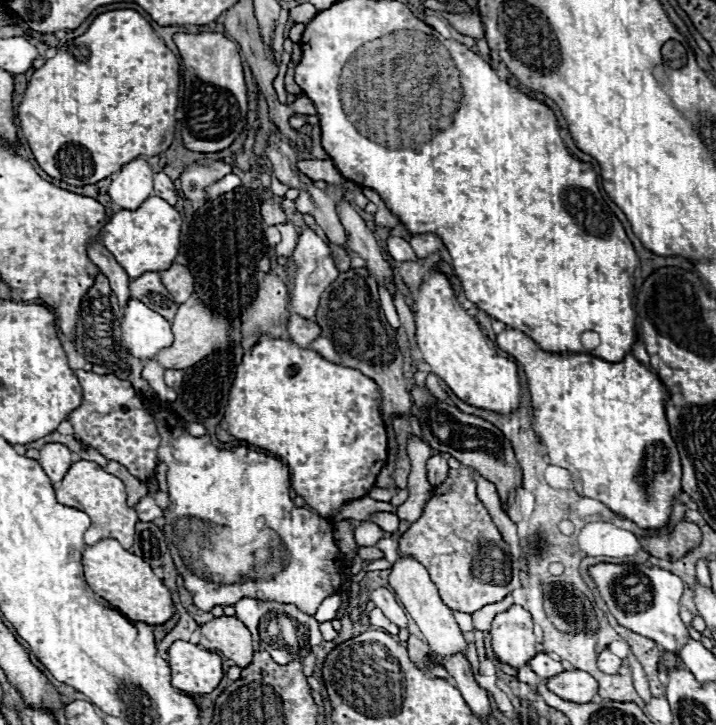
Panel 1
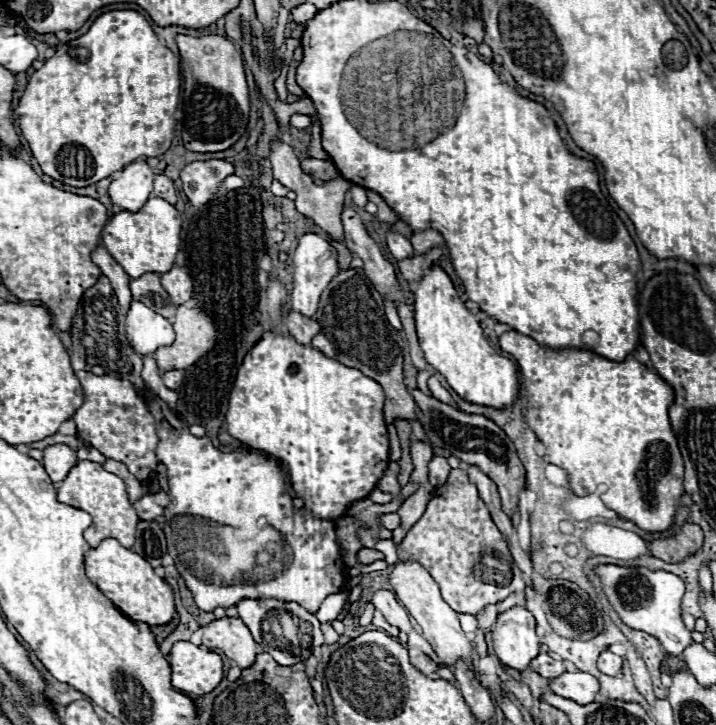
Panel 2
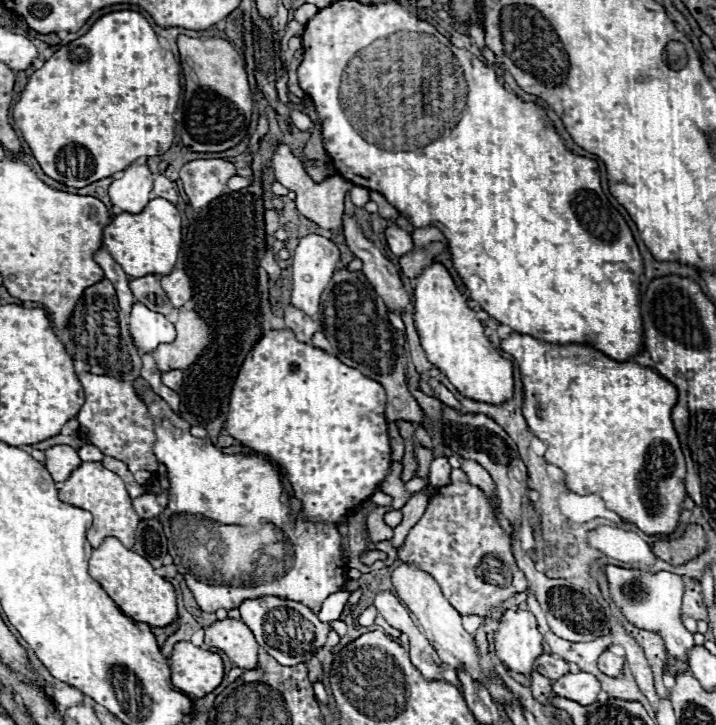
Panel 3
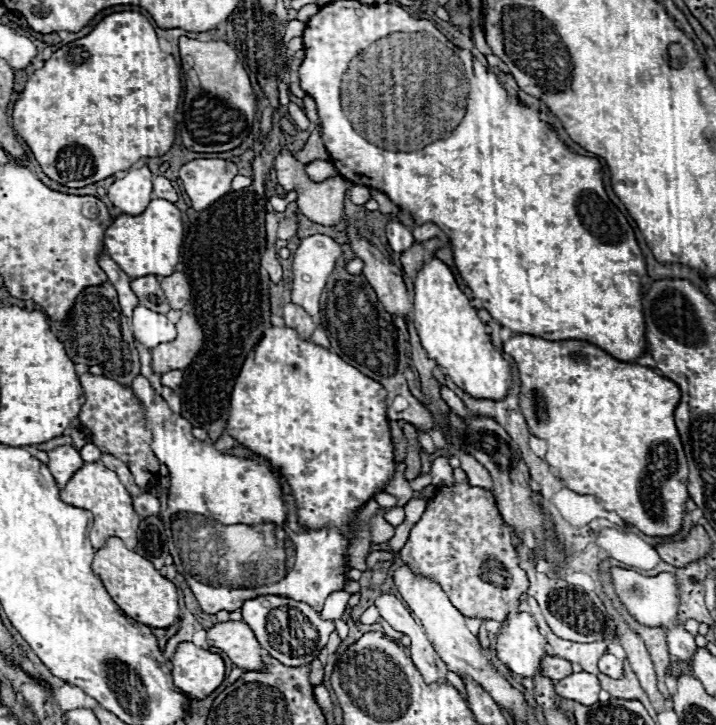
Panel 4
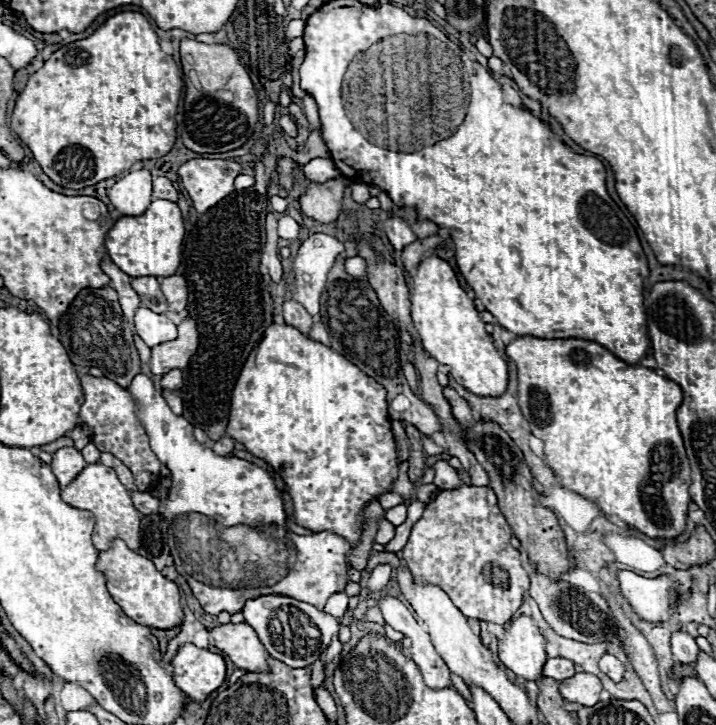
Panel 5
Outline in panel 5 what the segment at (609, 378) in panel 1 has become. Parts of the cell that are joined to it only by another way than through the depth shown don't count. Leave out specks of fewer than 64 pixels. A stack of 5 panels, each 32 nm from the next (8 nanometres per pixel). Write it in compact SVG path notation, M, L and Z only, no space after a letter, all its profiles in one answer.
M522 336L522 338L512 340L506 346L506 354L516 364L516 370L518 370L518 394L516 396L518 396L518 404L522 408L522 414L526 416L532 434L542 438L546 462L554 470L560 486L578 494L578 496L584 496L584 498L592 500L606 516L618 516L630 528L640 530L648 538L676 538L676 536L680 536L686 530L688 504L692 502L690 494L688 494L688 488L692 484L690 462L688 462L684 440L682 440L682 434L680 434L680 428L678 428L678 422L676 422L676 412L678 412L678 408L684 400L682 388L678 384L666 380L664 376L658 376L650 368L644 368L644 366L638 366L638 364L630 366L630 364L618 360L610 350L606 350L600 344L590 342L590 340L542 340L542 338Z

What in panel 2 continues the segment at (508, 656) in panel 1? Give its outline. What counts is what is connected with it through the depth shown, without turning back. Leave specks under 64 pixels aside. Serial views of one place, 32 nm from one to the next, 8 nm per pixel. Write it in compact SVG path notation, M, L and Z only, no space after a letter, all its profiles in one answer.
M514 606L502 612L492 630L494 652L502 664L524 672L530 668L534 656L540 654L540 636L536 634L534 616Z

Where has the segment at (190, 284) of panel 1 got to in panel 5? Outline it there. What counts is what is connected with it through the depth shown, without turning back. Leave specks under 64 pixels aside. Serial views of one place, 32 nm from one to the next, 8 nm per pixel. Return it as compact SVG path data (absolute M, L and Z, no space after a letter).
M180 274L168 276L160 280L162 292L166 296L168 302L168 310L170 312L180 312L186 308L186 298L188 298L188 284Z

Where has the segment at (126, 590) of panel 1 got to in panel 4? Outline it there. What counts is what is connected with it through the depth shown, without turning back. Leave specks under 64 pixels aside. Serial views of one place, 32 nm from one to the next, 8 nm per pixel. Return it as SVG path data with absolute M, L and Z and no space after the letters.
M110 538L106 548L96 550L92 568L102 578L108 594L124 610L126 616L150 628L168 628L180 622L182 612L178 606L178 588L170 580L166 580L150 564L150 560L136 554L134 550L128 550L120 538Z

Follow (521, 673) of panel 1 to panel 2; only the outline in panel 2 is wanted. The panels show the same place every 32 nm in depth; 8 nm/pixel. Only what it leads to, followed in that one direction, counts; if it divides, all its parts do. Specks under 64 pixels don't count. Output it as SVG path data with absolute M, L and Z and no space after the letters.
M526 670L526 672L522 672L522 678L524 678L524 682L528 682L528 686L532 688L532 694L534 694L536 698L542 698L542 692L548 690L550 680L538 676L534 670Z

